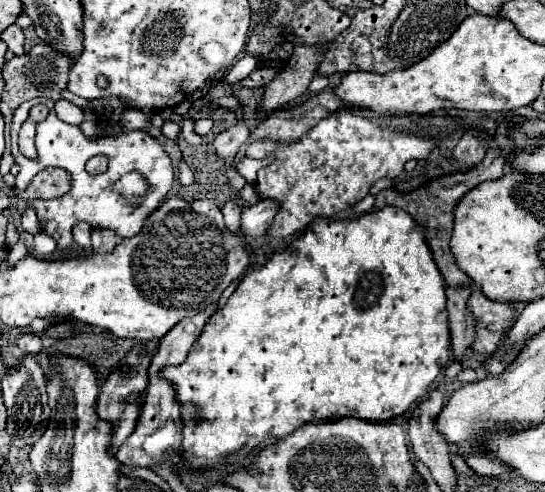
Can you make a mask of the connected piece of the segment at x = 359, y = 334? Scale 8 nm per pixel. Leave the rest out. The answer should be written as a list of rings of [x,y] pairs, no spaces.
[[[384,207],[378,211],[368,211],[358,217],[332,219],[332,217],[316,217],[310,227],[296,239],[294,245],[300,245],[300,251],[294,247],[284,249],[282,253],[274,253],[268,263],[264,263],[258,271],[250,271],[242,277],[236,291],[230,295],[220,313],[210,317],[200,339],[192,345],[186,361],[176,367],[166,367],[162,377],[172,381],[176,387],[176,399],[182,405],[182,421],[184,421],[184,441],[182,441],[182,457],[186,463],[190,461],[190,469],[212,467],[220,463],[222,455],[238,451],[250,437],[256,435],[274,435],[284,437],[294,427],[304,421],[316,419],[332,419],[332,417],[360,417],[360,419],[392,419],[402,415],[416,403],[420,397],[428,393],[430,383],[438,377],[442,367],[448,365],[452,353],[450,341],[450,323],[446,311],[446,283],[438,265],[434,265],[434,257],[430,255],[430,247],[426,243],[426,227],[418,221],[410,219],[410,215],[396,207]]]

